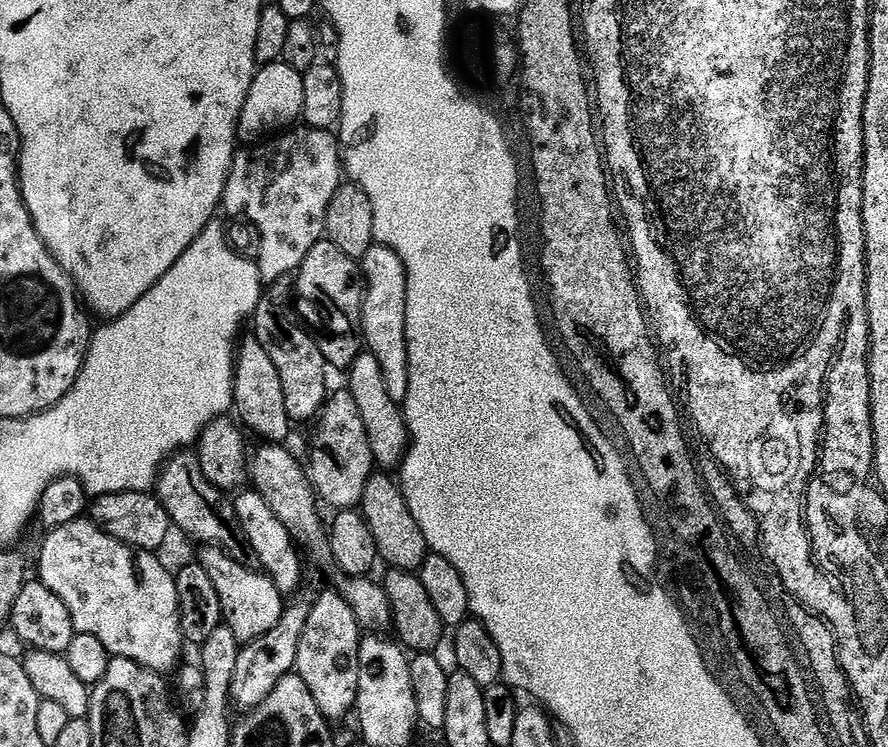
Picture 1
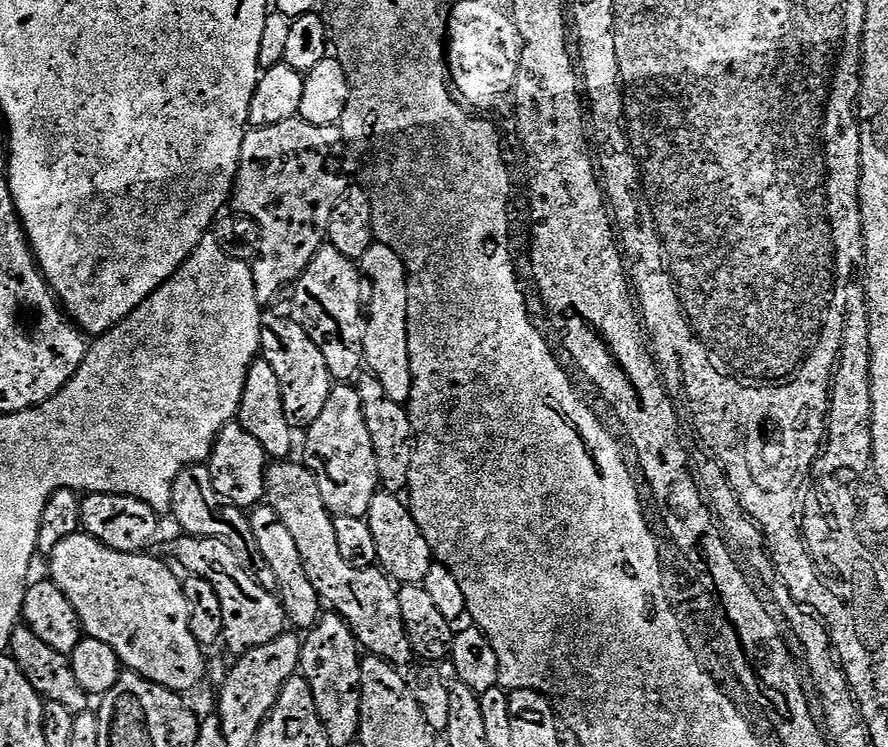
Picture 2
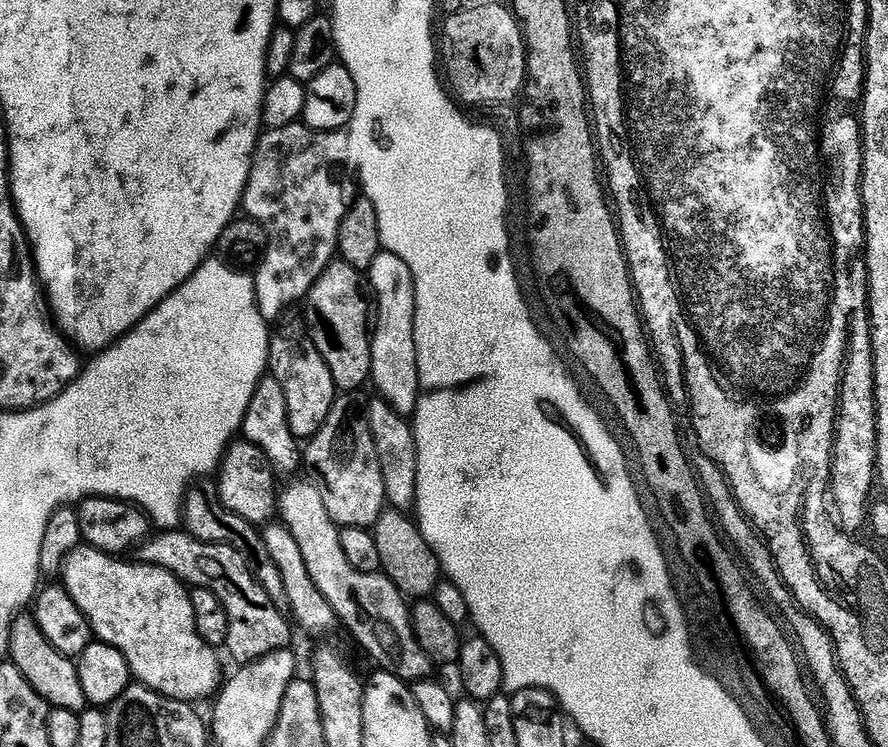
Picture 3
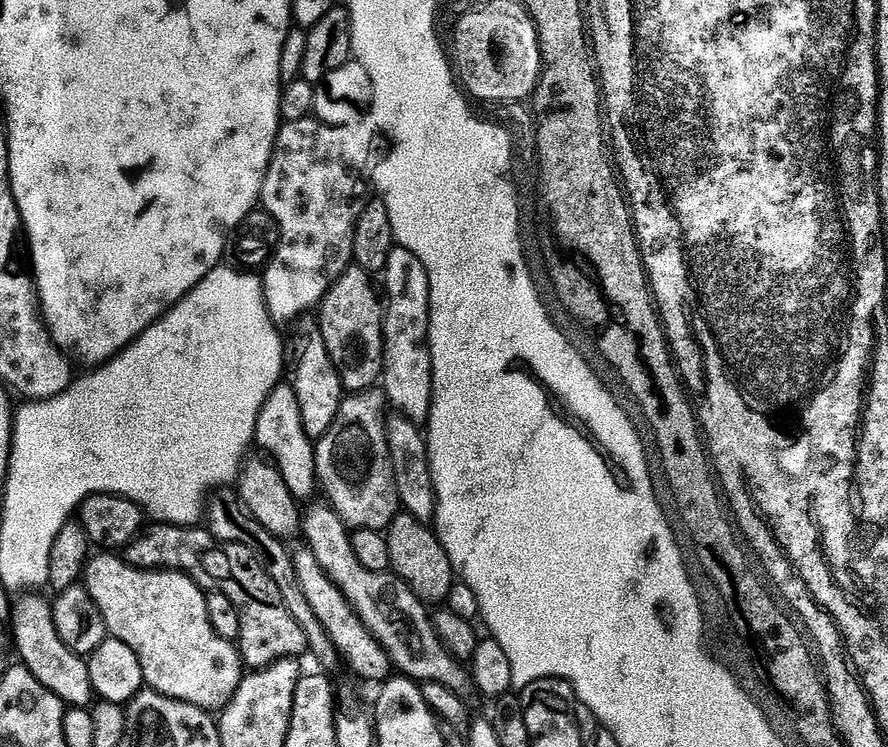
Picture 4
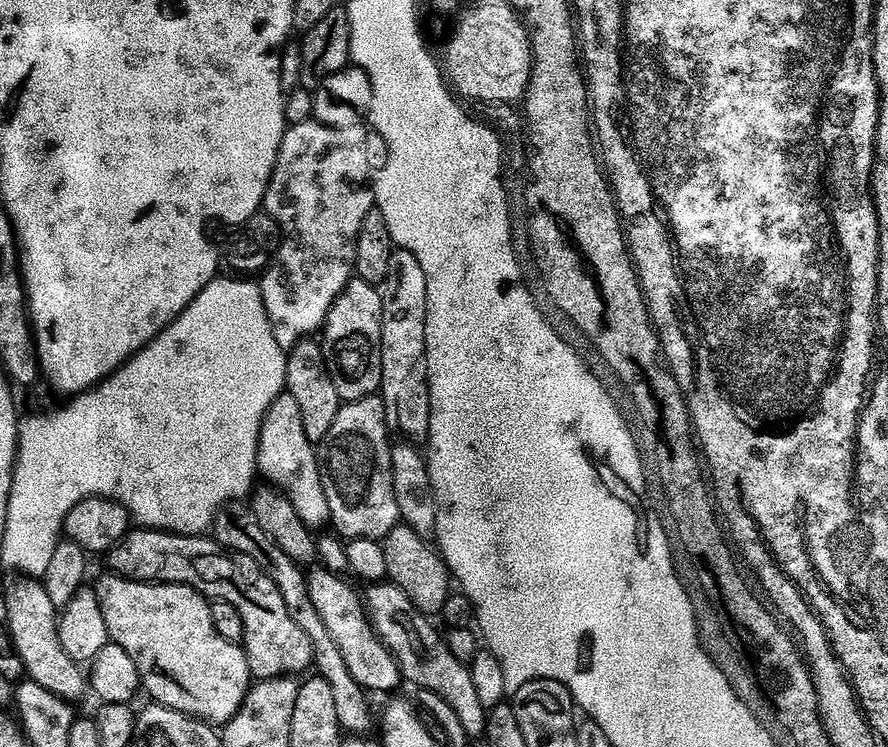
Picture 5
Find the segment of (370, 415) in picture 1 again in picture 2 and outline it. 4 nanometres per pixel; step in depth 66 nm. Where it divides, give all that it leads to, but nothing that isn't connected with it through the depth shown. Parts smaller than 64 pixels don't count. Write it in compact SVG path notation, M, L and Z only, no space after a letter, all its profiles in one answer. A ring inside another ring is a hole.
M371 374L363 375L356 386L363 402L363 414L373 439L381 489L388 494L403 495L411 480L411 462L415 452L415 433L407 409L389 398L382 384Z

